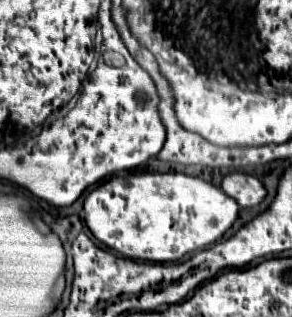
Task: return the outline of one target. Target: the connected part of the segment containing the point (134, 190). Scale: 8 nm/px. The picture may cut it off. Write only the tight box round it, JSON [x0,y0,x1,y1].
[85,170,237,262]

